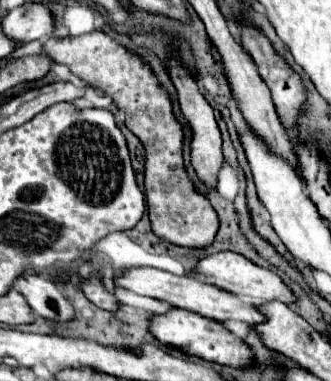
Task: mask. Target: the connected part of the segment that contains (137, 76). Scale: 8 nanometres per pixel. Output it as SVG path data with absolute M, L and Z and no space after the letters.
M92 30L82 36L50 38L44 44L44 52L52 60L66 64L78 78L90 82L98 90L104 90L114 98L118 108L126 112L128 130L140 138L146 150L144 188L154 234L178 246L210 246L218 232L218 214L210 200L196 190L194 182L186 174L182 158L184 132L172 112L170 94L158 84L150 66L138 54L128 52L122 44L100 30Z

